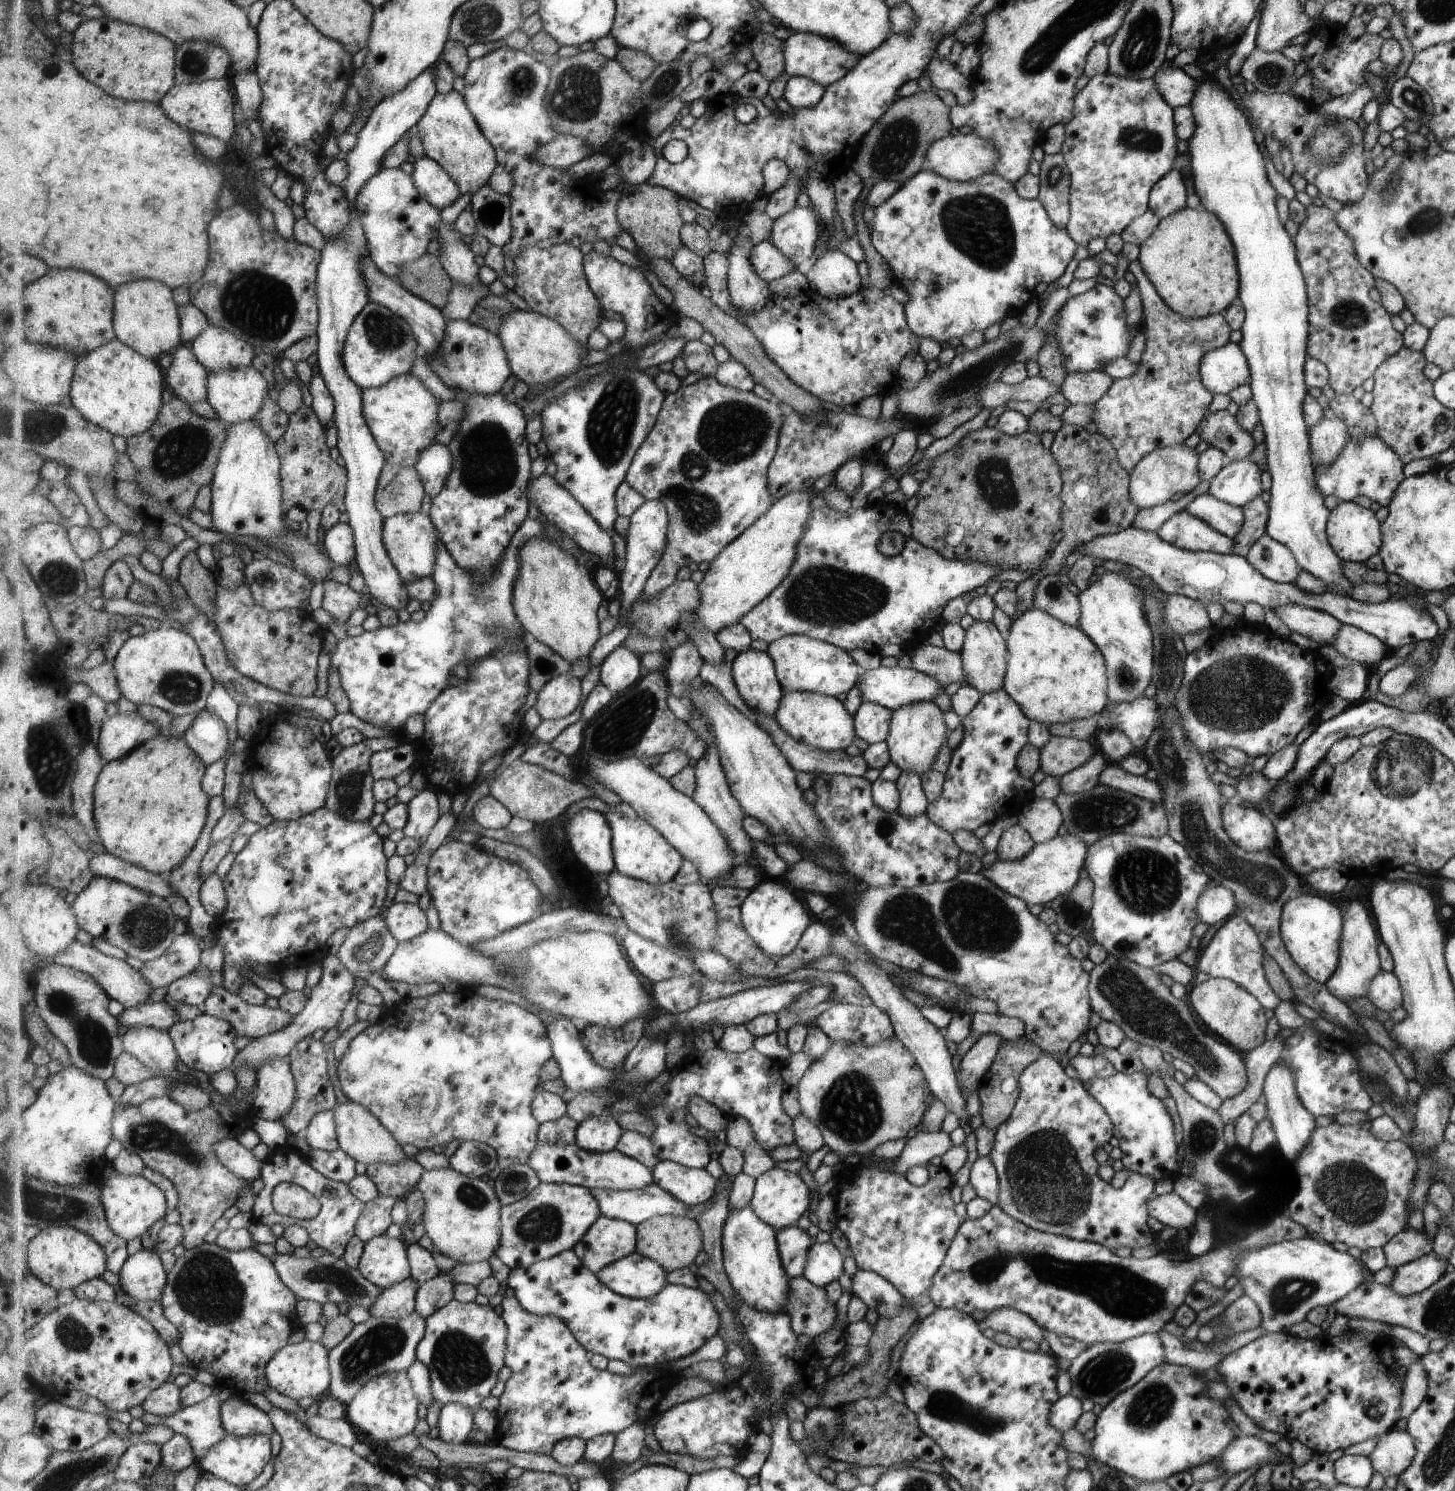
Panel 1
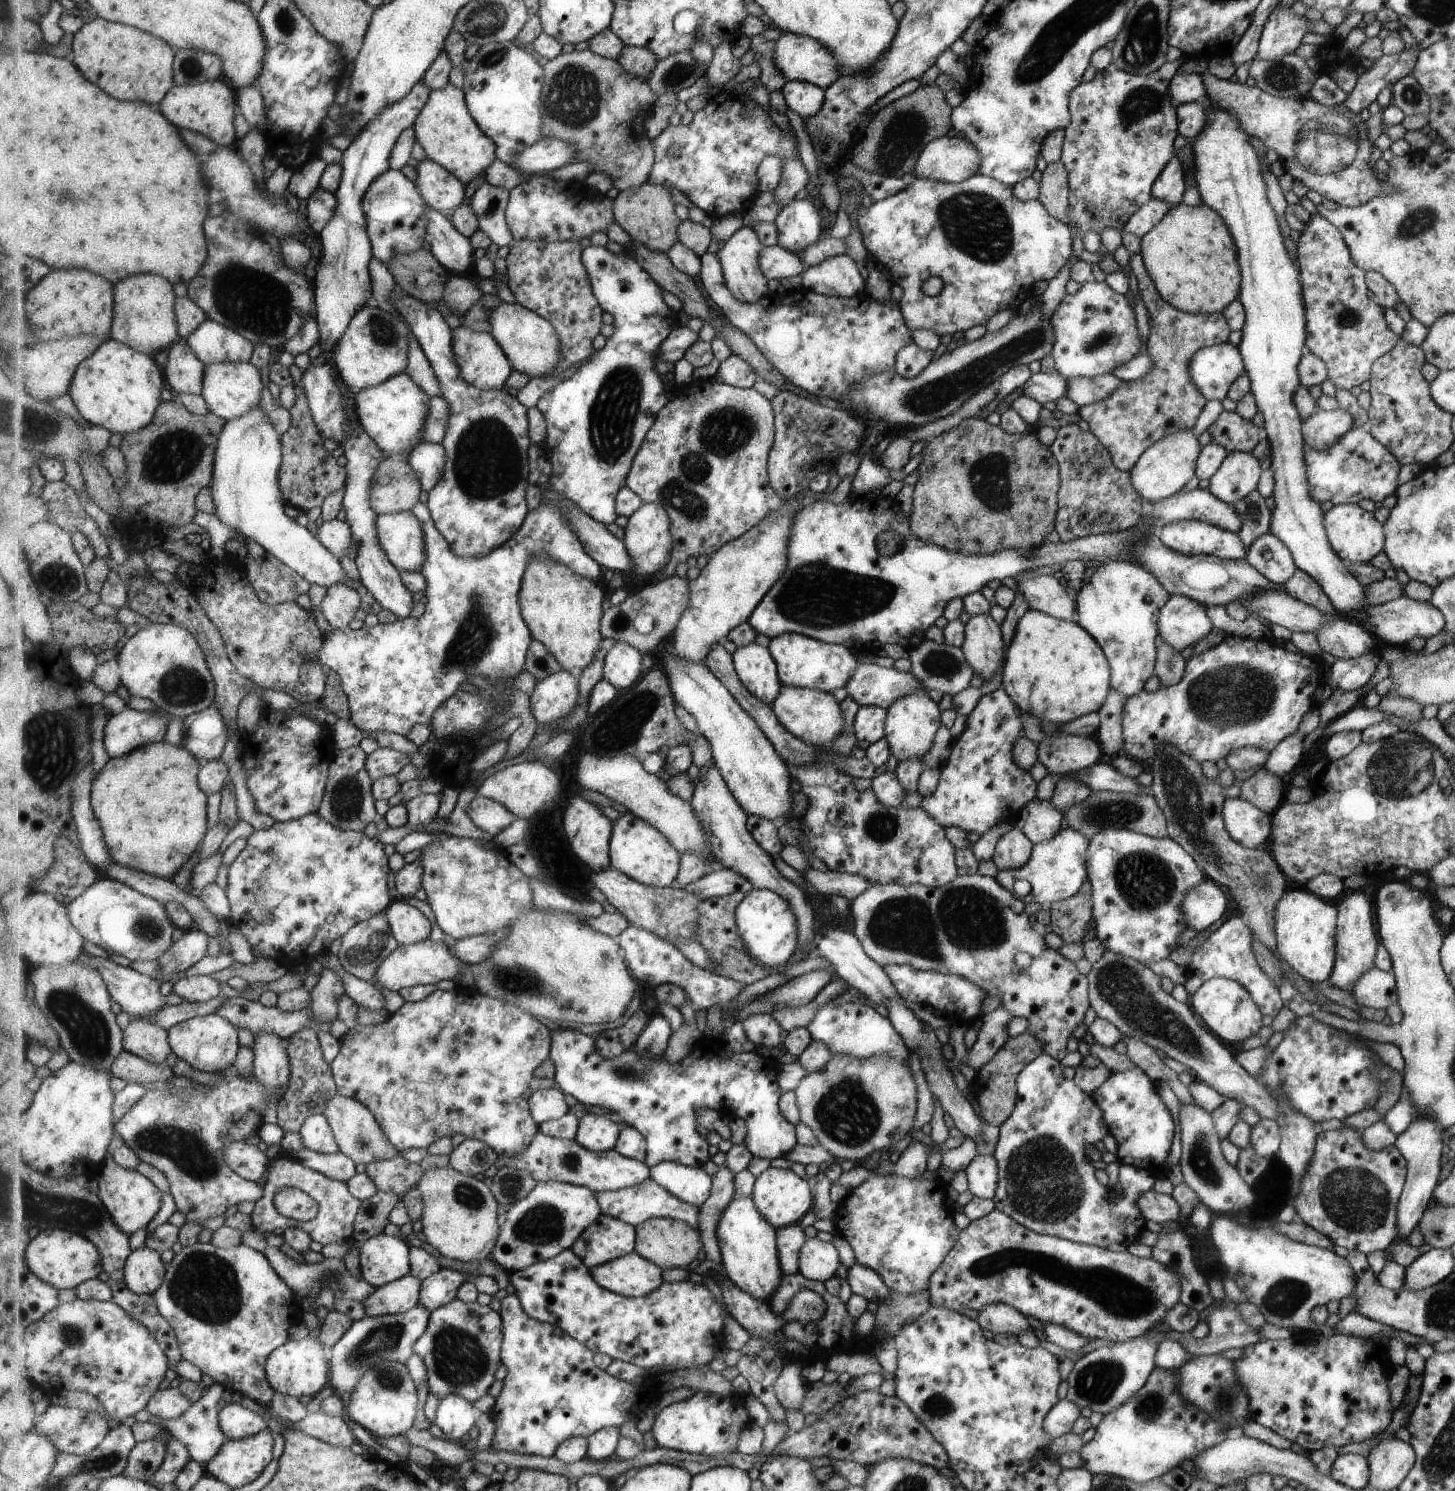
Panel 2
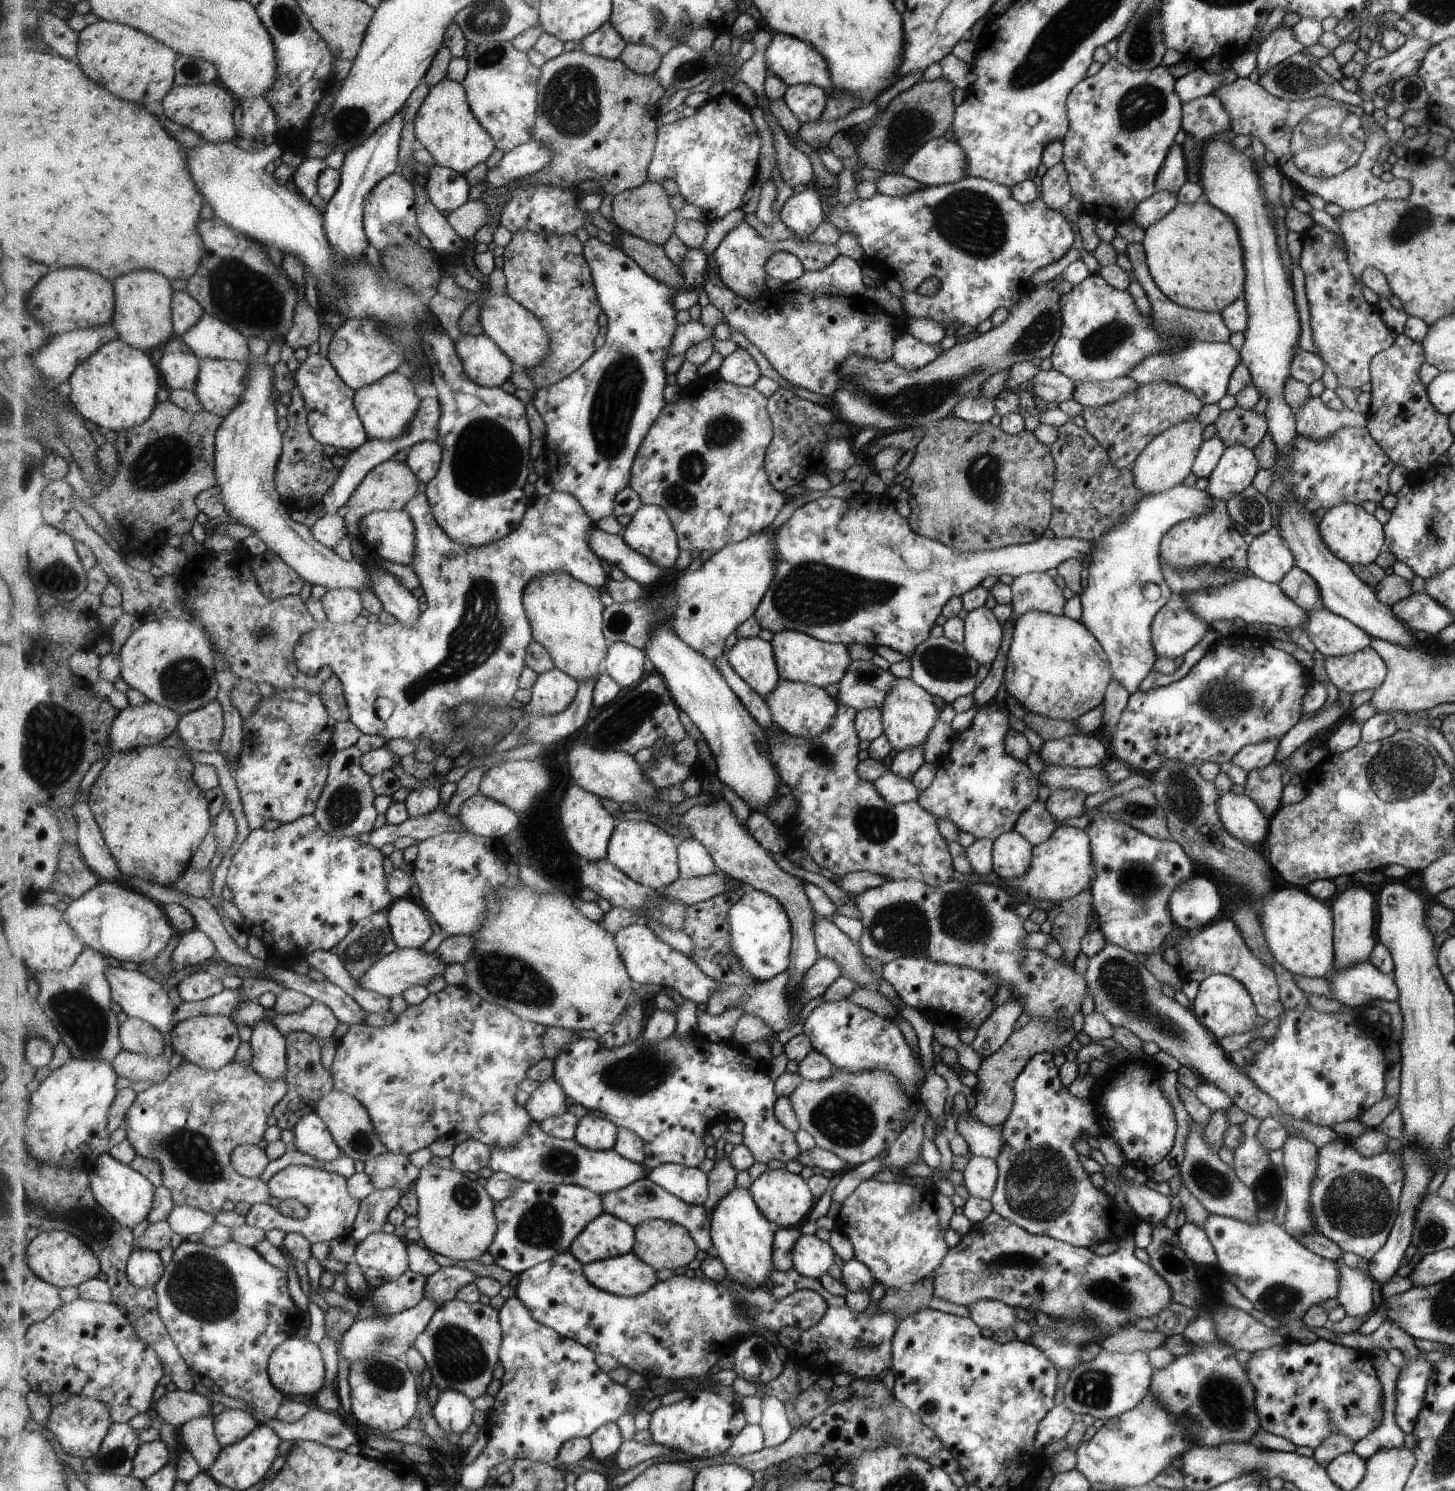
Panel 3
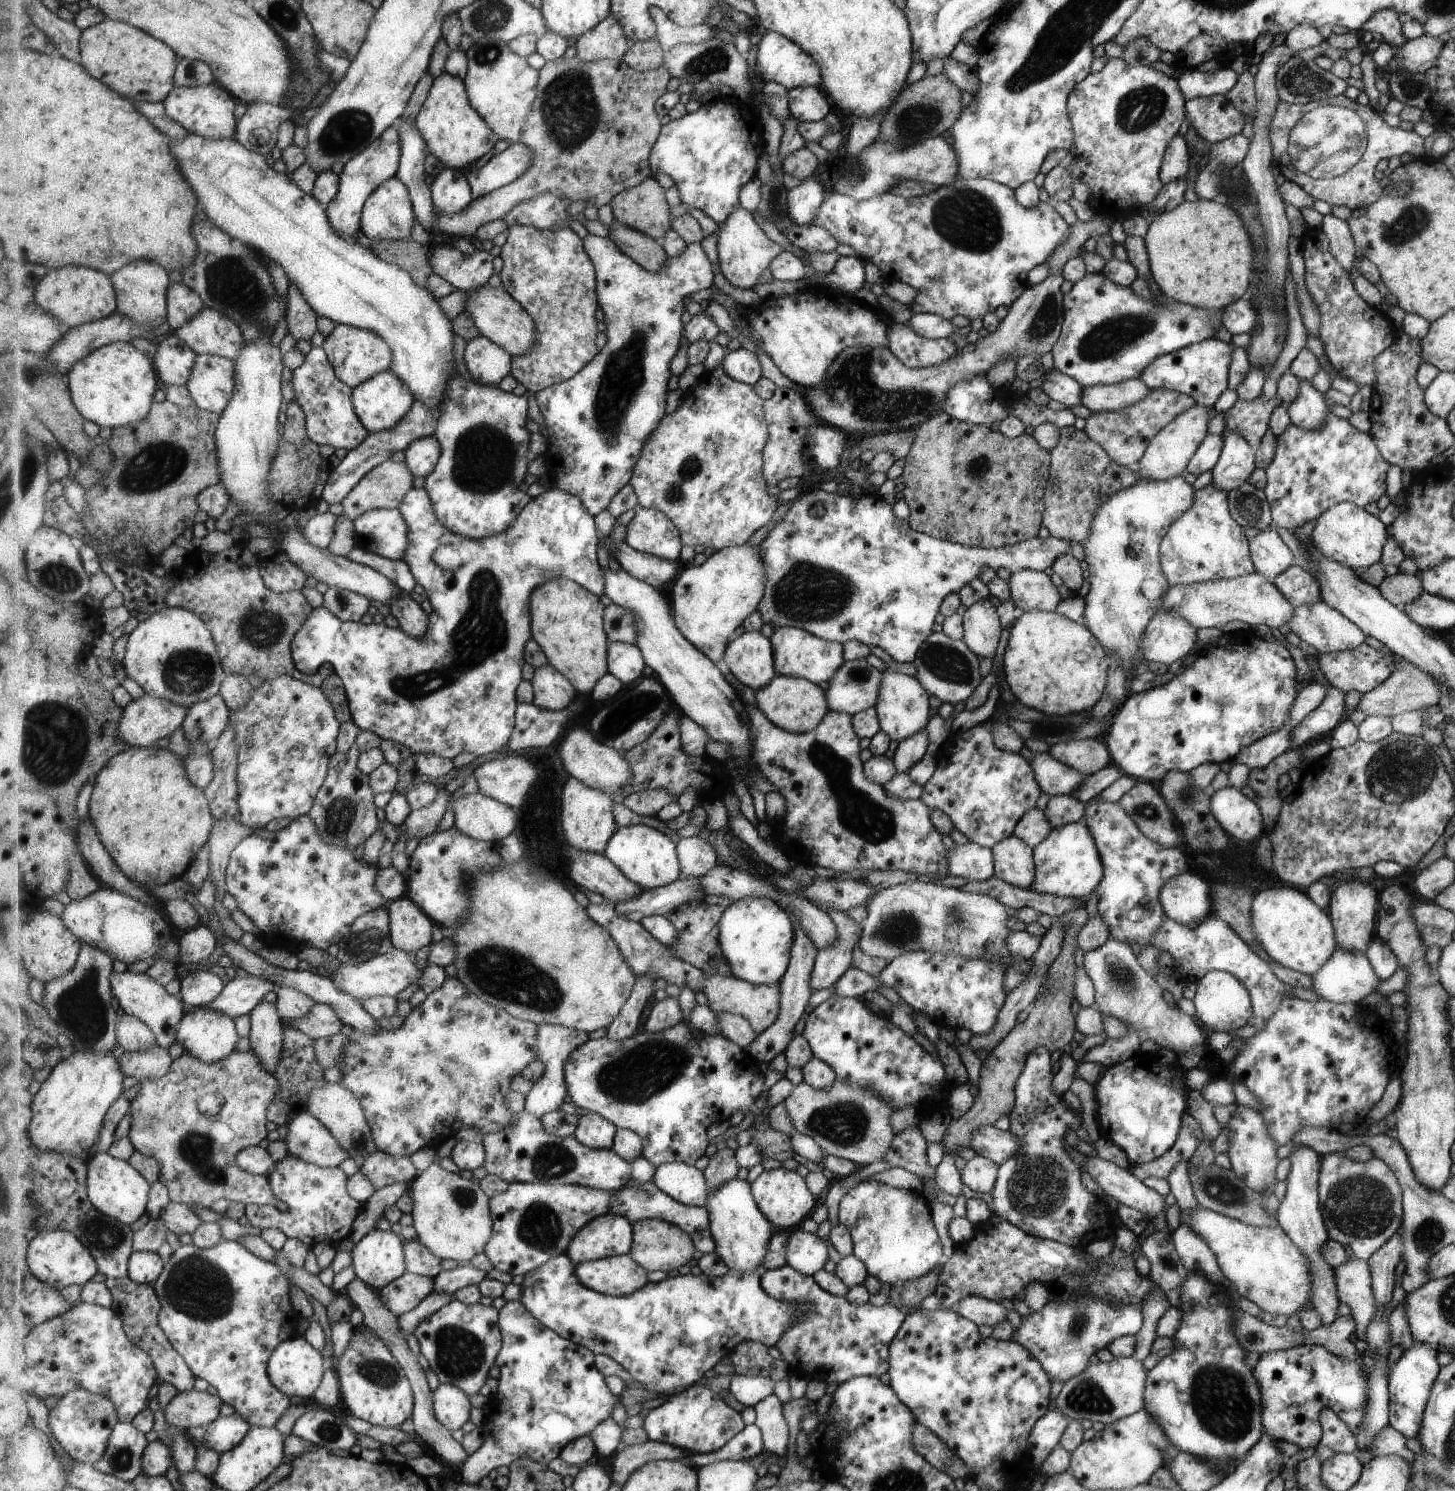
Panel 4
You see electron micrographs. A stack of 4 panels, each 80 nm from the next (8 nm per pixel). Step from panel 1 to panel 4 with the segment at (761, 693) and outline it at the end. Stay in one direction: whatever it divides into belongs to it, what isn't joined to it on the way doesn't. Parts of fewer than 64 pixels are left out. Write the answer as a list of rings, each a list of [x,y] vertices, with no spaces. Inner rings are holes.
[[[747,631],[728,644],[724,662],[745,687],[758,691],[778,675],[772,639],[760,631]]]

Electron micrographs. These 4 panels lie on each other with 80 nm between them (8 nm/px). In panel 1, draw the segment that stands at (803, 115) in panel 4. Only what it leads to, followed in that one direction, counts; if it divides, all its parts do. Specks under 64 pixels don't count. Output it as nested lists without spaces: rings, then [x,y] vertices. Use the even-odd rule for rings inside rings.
[[[793,76],[787,82],[784,100],[795,109],[816,108],[824,97],[823,86],[805,76]]]

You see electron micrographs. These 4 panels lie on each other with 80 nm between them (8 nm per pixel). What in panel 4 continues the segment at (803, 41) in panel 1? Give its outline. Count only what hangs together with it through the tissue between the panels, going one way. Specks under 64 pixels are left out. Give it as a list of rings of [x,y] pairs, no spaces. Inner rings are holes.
[[[768,31],[758,47],[758,65],[765,81],[781,83],[789,90],[800,86],[822,86],[816,58],[793,39]]]

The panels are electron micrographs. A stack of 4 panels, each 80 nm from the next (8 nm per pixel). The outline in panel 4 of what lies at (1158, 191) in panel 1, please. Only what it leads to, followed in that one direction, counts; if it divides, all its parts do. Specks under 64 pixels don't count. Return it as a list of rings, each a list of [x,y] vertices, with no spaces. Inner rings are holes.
[[[1177,134],[1172,138],[1163,156],[1163,164],[1160,166],[1161,184],[1183,179],[1188,169],[1189,155],[1183,136]]]

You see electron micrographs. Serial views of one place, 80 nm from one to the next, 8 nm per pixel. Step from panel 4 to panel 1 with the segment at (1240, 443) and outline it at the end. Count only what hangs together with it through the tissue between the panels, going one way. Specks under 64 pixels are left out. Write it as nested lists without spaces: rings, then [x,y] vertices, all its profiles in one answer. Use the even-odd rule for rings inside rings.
[[[1249,455],[1228,461],[1224,469],[1211,478],[1208,494],[1216,500],[1241,507],[1261,494],[1261,474]]]

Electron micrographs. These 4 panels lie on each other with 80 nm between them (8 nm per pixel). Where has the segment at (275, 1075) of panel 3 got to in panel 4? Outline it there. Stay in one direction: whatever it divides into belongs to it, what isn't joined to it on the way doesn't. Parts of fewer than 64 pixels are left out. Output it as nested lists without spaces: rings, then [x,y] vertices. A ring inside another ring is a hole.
[[[259,1003],[251,1012],[252,1050],[265,1068],[275,1074],[284,1052],[283,1018],[276,1003]]]

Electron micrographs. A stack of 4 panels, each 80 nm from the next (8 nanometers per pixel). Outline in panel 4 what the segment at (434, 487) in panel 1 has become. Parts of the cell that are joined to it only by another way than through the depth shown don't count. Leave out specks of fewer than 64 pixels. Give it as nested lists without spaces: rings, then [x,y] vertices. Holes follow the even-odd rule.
[[[435,435],[413,441],[405,450],[405,462],[416,477],[427,478],[436,470],[442,453],[441,443]]]

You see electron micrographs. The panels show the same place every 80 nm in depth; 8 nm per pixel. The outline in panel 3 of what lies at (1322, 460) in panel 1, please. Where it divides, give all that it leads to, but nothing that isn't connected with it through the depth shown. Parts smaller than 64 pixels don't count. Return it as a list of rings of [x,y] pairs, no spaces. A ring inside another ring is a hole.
[[[1308,396],[1306,402],[1299,410],[1295,411],[1296,430],[1302,437],[1308,439],[1323,440],[1327,438],[1333,431],[1341,427],[1365,427],[1366,414],[1359,413],[1354,410],[1349,410],[1343,407],[1339,411],[1328,409],[1321,403],[1319,397]]]

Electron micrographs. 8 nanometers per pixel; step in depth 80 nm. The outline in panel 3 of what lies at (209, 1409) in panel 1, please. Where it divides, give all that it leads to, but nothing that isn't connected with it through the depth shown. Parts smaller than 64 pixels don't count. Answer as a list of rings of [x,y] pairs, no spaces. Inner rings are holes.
[[[203,1415],[202,1417],[193,1418],[192,1421],[186,1422],[177,1430],[178,1442],[183,1445],[185,1449],[193,1453],[193,1456],[200,1462],[200,1465],[206,1472],[217,1460],[223,1447],[217,1436],[214,1416],[215,1415]]]

